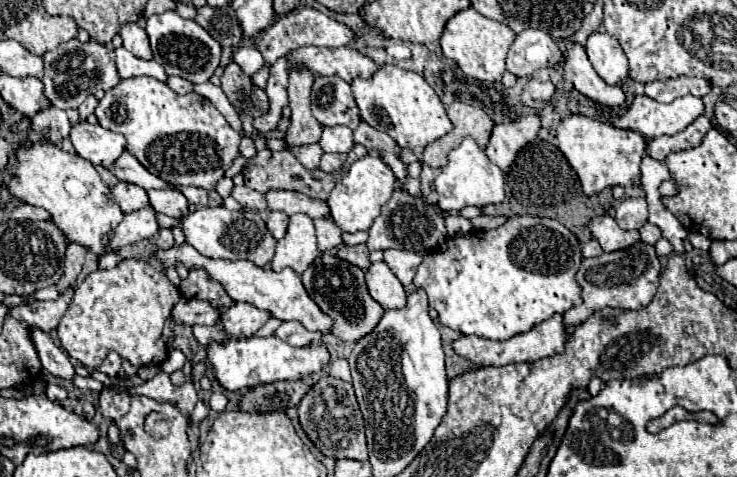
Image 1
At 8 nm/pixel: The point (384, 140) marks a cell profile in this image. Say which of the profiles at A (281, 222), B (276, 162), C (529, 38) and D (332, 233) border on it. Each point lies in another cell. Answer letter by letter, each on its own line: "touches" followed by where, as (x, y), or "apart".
A: apart
B: touches (363, 145)
C: apart
D: apart

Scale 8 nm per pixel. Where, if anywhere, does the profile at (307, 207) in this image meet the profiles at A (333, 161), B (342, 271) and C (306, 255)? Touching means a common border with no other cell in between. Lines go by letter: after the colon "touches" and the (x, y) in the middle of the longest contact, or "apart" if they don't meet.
A: apart
B: apart
C: touches (302, 213)

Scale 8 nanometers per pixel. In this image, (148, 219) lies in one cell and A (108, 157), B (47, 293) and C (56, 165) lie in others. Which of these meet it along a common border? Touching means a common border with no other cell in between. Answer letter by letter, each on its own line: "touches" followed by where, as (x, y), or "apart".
A: apart
B: apart
C: touches (112, 232)

